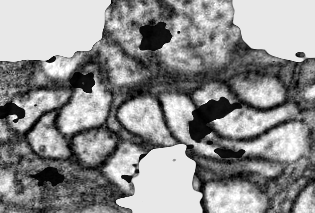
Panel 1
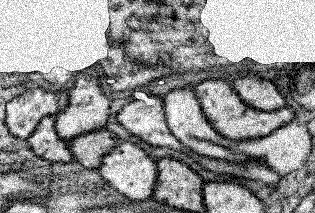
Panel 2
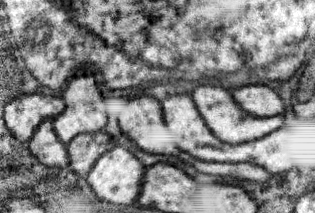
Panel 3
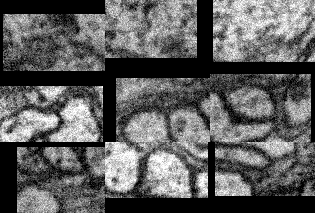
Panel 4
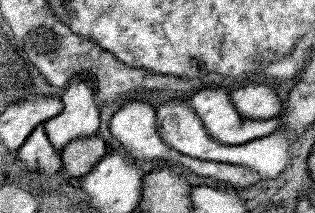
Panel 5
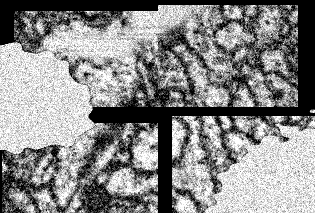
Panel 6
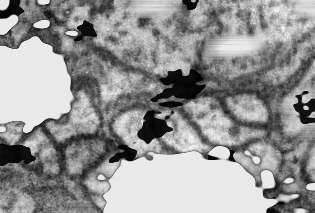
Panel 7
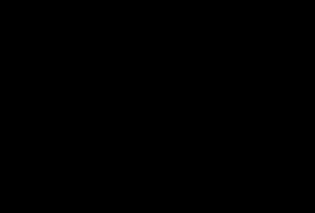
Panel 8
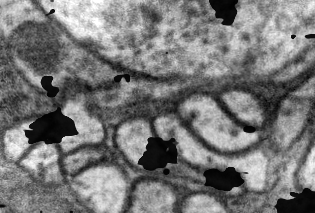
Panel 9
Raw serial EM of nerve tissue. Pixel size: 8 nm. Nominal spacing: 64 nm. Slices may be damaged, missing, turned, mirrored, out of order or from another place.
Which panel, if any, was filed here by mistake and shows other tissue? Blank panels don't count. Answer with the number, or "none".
6

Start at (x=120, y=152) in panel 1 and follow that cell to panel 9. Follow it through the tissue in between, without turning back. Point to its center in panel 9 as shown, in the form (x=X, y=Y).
(x=101, y=187)

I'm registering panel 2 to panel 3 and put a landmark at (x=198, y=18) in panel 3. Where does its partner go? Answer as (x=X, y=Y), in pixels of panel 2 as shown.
(x=197, y=26)

